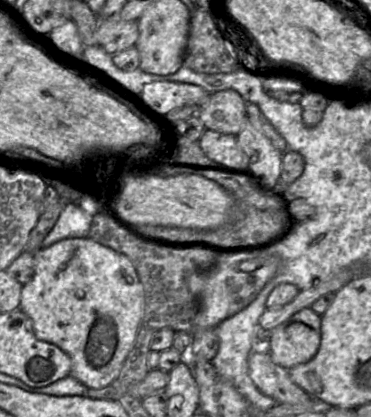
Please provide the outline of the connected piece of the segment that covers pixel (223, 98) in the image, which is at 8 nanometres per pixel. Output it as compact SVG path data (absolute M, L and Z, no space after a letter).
M232 89L210 93L197 115L206 129L237 136L246 117L246 102Z

